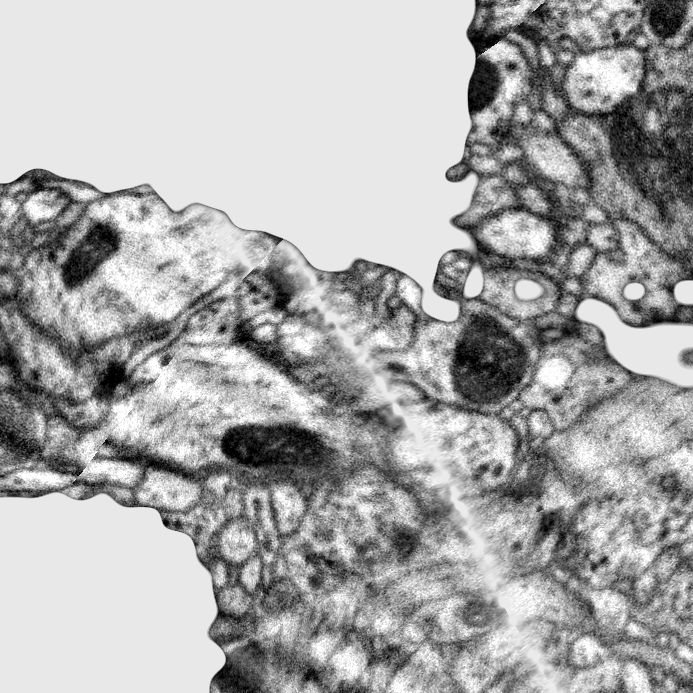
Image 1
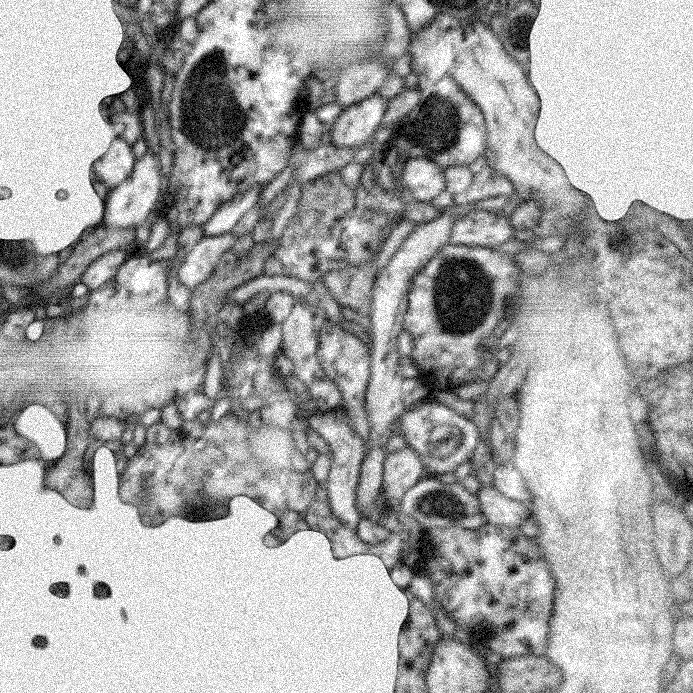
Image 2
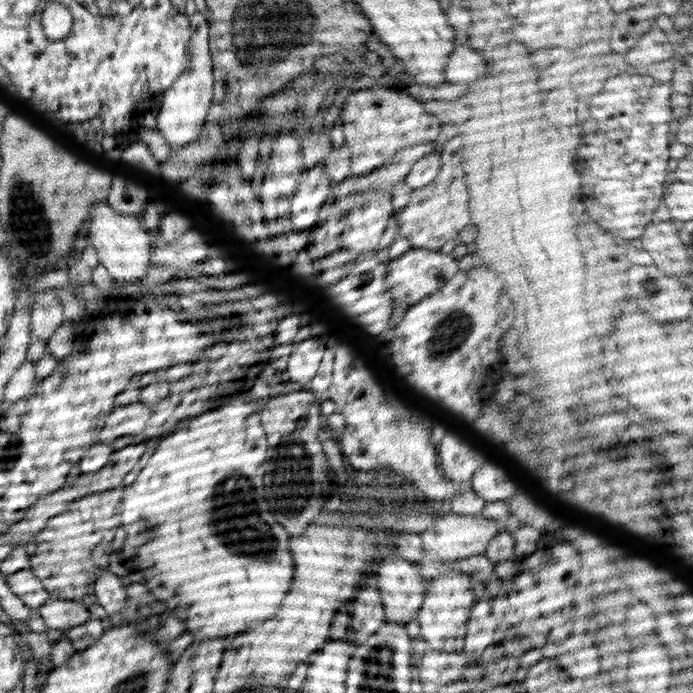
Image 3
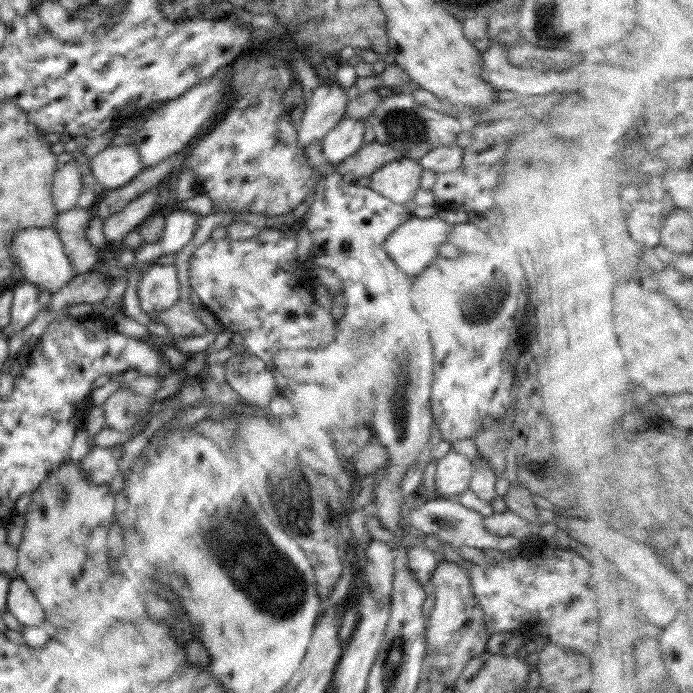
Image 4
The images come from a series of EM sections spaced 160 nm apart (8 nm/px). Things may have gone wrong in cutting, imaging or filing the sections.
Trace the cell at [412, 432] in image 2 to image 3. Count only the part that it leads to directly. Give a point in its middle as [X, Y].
[491, 480]

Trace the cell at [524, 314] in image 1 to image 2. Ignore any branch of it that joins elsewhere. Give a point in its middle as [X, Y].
[425, 180]

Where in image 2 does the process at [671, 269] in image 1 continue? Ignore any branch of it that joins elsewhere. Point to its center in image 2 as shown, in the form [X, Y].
[444, 123]

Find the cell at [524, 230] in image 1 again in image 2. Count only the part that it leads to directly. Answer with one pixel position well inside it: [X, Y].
[357, 124]

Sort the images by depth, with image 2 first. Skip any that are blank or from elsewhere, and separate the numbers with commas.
2, 4, 3, 1

